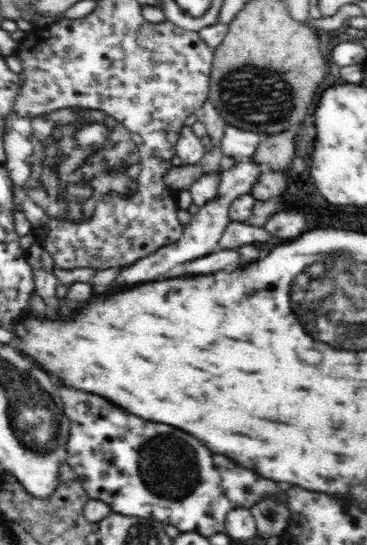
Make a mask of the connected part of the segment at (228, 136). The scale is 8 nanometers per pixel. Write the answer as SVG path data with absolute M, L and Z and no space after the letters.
M227 126L221 139L221 152L236 160L251 159L261 144L259 133Z

